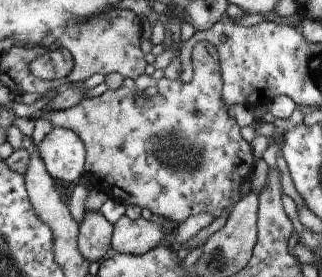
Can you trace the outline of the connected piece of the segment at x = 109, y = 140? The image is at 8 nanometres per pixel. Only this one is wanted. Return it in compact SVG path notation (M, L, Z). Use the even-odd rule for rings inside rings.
M196 43L192 49L192 67L194 73L188 83L164 77L156 81L156 95L148 99L144 111L136 95L122 85L116 91L108 89L100 97L86 97L66 111L46 111L38 117L50 121L54 129L74 131L82 139L86 149L84 179L110 199L148 209L174 223L184 223L200 213L216 219L224 209L234 207L242 199L240 187L250 179L256 161L250 145L240 137L232 109L224 103L218 51L210 43ZM166 131L184 131L180 137L200 149L198 159L202 167L196 165L194 171L164 167L156 157L160 155L156 151L156 135L160 137ZM148 181L150 185L144 185Z

